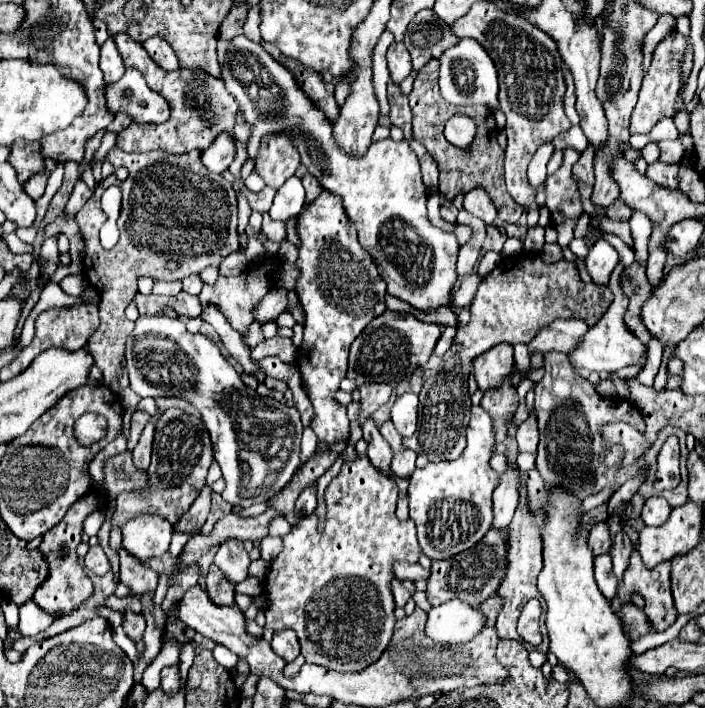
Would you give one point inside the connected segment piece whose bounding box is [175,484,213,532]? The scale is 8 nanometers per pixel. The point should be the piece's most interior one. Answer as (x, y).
(195, 518)

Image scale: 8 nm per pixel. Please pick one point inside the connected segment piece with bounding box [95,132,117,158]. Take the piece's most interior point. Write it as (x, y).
(108, 142)

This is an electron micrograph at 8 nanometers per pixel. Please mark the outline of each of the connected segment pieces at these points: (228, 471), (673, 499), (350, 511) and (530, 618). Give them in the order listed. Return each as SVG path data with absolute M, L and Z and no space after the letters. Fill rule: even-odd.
M155 316L155 318L139 318L139 320L135 322L135 330L133 330L133 336L135 336L135 338L129 338L129 340L127 340L127 350L125 350L125 360L127 360L127 370L129 370L129 382L131 382L131 388L133 388L133 390L135 390L135 392L137 392L137 394L139 394L141 398L145 398L145 396L153 396L153 398L157 398L157 396L179 396L179 398L185 398L185 400L189 400L189 402L191 402L191 404L193 404L193 406L195 406L195 408L197 408L197 410L201 412L201 416L203 416L203 422L205 422L205 426L207 426L207 430L209 430L209 434L211 434L211 442L213 442L213 456L215 456L215 460L219 462L219 466L221 466L221 472L223 472L223 478L225 478L225 482L227 482L225 490L221 492L221 496L223 496L223 500L225 500L225 502L229 502L231 506L241 506L241 508L247 508L247 506L251 506L251 504L257 504L257 502L263 502L263 500L271 498L271 490L269 490L269 494L265 494L265 492L267 492L265 488L283 488L283 486L285 486L285 484L287 484L287 482L291 480L291 476L295 474L295 470L299 468L299 462L301 462L301 458L299 458L299 450L301 450L301 448L299 448L299 444L301 444L301 432L303 432L301 416L299 416L299 412L297 412L297 408L295 408L295 406L285 406L285 404L273 404L273 398L269 398L269 396L261 396L261 394L259 394L257 390L249 390L249 388L247 388L247 386L243 384L241 376L239 376L239 374L235 372L235 368L233 368L233 366L231 366L231 364L229 364L229 362L227 362L227 360L225 360L225 358L223 358L223 356L219 354L219 348L217 348L217 346L215 346L215 344L213 344L213 342L211 342L209 338L205 338L203 334L189 334L189 332L185 330L185 324L183 324L181 320L177 320L177 318L169 318L169 316ZM259 452L267 452L269 460L263 460L263 464L265 464L265 474L263 474L263 476L255 476L255 478L253 478L253 466L251 466L251 464L253 464L253 460L255 460L253 456L255 456L255 454L259 454ZM269 472L275 472L275 480L273 480L273 482L271 482L269 486L265 486L265 488L263 488L261 484L263 484L263 480L265 480L265 476L267 476ZM253 488L259 488L261 492L259 492L259 494L253 494Z
M561 352L545 354L545 374L535 384L535 414L537 414L537 420L539 420L539 432L541 432L541 442L539 442L539 450L537 450L535 468L539 470L539 474L543 476L547 486L561 484L561 486L573 490L575 496L585 500L587 496L599 492L599 488L605 488L605 486L611 486L611 484L621 486L623 482L633 478L643 464L651 466L651 462L657 460L657 454L659 454L663 442L669 436L677 436L680 444L681 484L677 488L673 488L673 490L659 492L659 490L653 490L653 478L651 478L651 480L647 480L641 486L639 492L645 498L663 494L673 508L687 502L686 463L689 453L686 447L687 433L679 430L679 428L673 428L673 426L663 428L659 432L657 442L651 446L651 450L647 450L631 466L619 468L617 462L613 462L607 454L601 456L601 434L599 434L599 428L603 424L607 424L607 422L629 422L639 432L645 432L643 416L631 402L627 402L623 398L609 398L609 400L601 398L597 394L597 390L591 386L589 380L577 378L573 374L573 366L569 364L569 358L565 354L561 354Z
M355 458L355 462L345 462L341 466L341 472L325 490L325 532L317 532L317 516L313 512L301 518L291 534L283 536L283 550L271 562L265 576L265 598L269 604L269 608L265 608L267 628L273 632L283 628L295 630L301 644L301 654L307 662L337 672L359 672L379 660L387 648L395 626L395 602L389 584L391 578L395 578L391 564L395 560L415 564L421 556L413 520L399 522L395 516L397 494L399 490L393 478L375 470L373 464L369 464L369 458Z
M529 600L527 606L521 612L517 632L521 638L533 646L541 644L541 632L539 632L539 616L541 616L541 606L539 600Z

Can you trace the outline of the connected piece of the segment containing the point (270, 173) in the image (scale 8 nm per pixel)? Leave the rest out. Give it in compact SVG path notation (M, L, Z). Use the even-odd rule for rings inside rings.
M267 136L261 142L255 168L271 188L281 188L299 166L299 152L287 136Z

